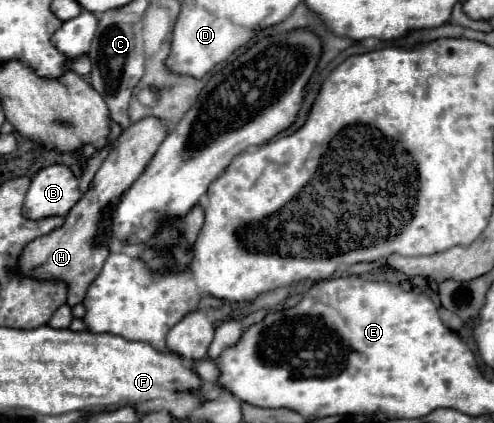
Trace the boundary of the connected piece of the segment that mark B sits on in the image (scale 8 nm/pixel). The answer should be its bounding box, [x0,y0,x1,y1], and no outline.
[24,165,82,221]

